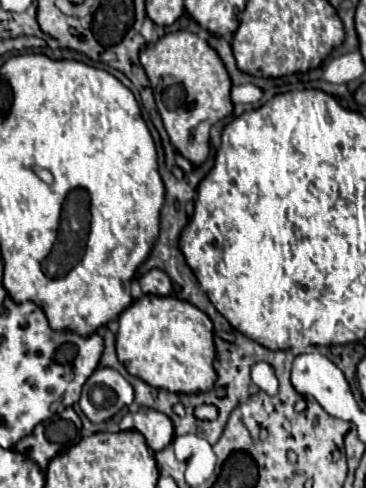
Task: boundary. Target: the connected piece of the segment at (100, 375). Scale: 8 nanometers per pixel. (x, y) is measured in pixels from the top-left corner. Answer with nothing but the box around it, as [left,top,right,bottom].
[80,367,134,423]

